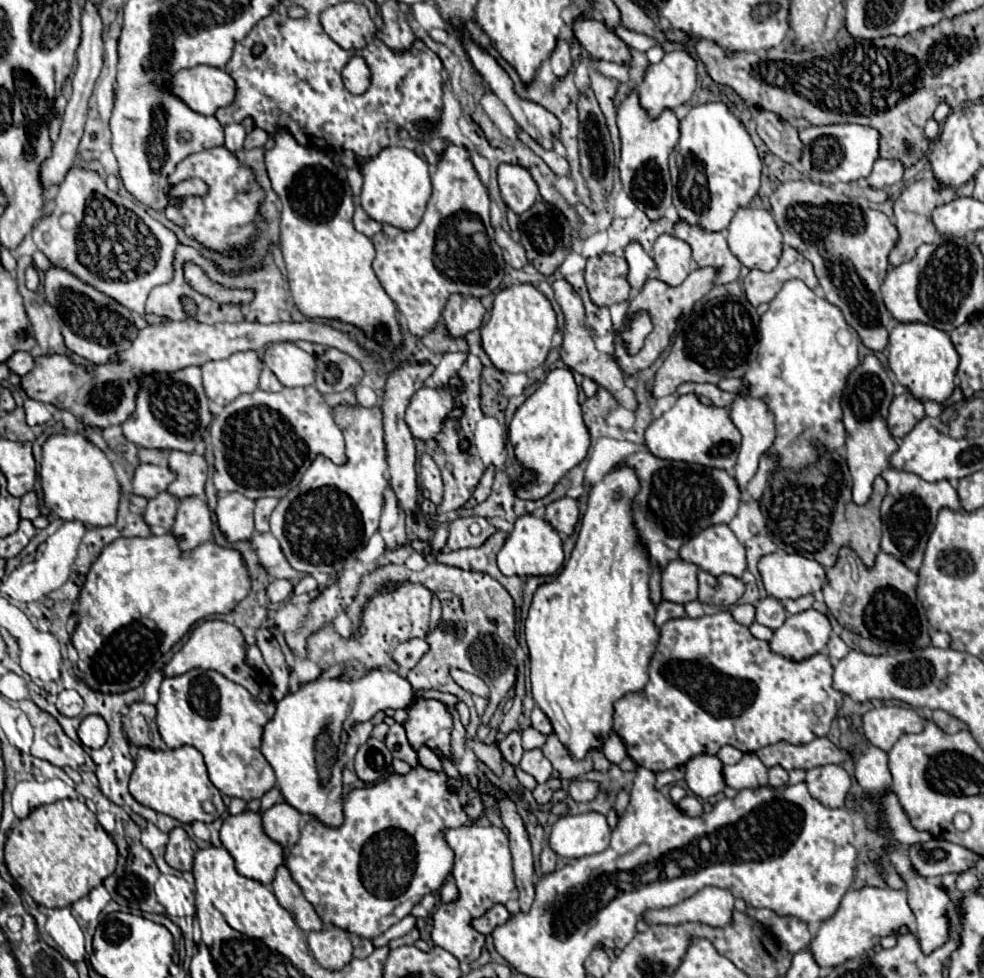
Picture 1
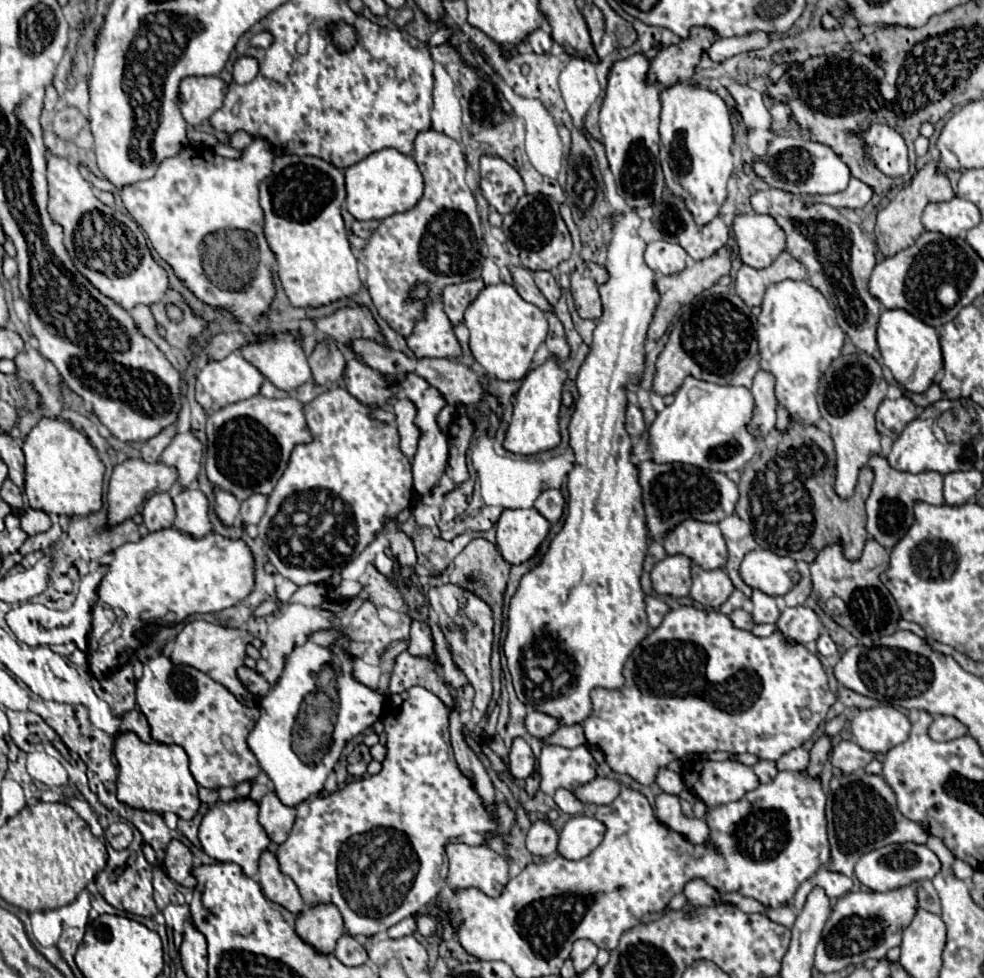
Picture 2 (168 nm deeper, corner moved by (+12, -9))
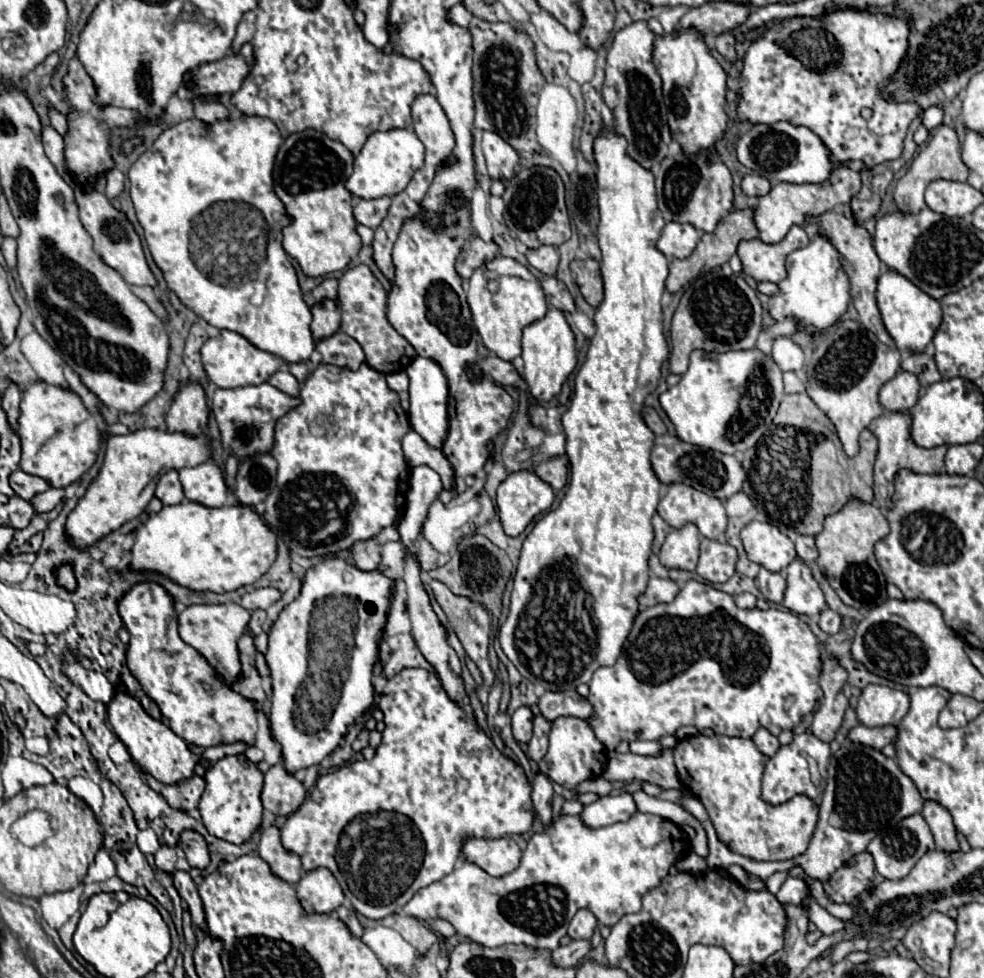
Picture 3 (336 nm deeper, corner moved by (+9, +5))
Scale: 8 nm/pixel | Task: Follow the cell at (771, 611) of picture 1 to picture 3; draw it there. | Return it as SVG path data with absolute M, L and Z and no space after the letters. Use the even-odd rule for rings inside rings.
M761 566L759 576L757 576L757 584L759 590L763 592L763 596L771 602L781 602L783 600L783 592L785 592L785 578L779 572L769 572L767 568Z

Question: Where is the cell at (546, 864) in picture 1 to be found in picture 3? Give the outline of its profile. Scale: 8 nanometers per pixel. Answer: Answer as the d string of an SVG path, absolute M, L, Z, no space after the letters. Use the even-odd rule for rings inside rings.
M535 774L531 800L533 800L533 808L535 808L537 816L545 824L551 822L551 798L553 798L553 784L551 784L551 780L545 774Z

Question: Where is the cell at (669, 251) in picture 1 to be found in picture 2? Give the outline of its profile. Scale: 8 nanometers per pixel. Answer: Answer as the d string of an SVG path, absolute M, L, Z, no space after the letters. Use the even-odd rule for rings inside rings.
M650 242L646 246L646 264L664 276L678 274L686 268L688 254L678 244L670 242Z

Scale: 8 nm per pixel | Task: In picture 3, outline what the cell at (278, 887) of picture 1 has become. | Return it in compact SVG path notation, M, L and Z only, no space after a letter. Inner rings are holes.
M267 826L261 834L259 846L257 846L259 856L271 866L271 872L289 884L295 884L301 876L301 860L295 852L289 852L283 848L281 838L279 838L279 828Z

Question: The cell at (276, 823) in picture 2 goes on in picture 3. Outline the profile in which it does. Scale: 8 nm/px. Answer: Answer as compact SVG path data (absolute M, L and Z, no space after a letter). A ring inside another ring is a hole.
M275 764L265 774L265 786L261 792L263 806L275 816L289 816L305 800L307 790L303 784L289 774L283 764Z

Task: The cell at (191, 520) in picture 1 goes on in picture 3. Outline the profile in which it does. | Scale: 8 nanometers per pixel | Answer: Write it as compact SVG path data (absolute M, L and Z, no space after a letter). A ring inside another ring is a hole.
M207 460L195 468L181 468L179 478L187 500L209 508L227 504L227 484L221 468L213 460Z

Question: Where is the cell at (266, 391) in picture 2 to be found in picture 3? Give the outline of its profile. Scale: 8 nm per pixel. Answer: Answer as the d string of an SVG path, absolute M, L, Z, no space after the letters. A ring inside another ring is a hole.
M279 370L275 372L275 376L271 376L271 380L267 380L271 386L279 388L281 392L289 394L289 396L297 396L299 394L299 382L295 380L293 374L289 374L287 370Z

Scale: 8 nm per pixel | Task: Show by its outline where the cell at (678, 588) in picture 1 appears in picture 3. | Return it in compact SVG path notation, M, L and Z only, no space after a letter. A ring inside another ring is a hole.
M685 524L681 528L673 528L659 552L659 560L667 568L681 568L681 570L695 570L699 558L699 530L695 524Z

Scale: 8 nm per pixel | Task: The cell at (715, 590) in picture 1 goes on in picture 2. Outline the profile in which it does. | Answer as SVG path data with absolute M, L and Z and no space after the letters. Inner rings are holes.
M692 566L690 596L696 602L708 608L720 608L732 592L734 584L730 582L726 570L700 570L698 566Z

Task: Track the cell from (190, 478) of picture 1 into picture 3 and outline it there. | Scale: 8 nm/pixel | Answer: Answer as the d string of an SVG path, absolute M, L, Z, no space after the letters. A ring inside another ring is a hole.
M187 380L183 388L173 398L171 408L167 410L167 426L171 432L191 432L191 436L203 434L207 428L209 408L207 394L199 382Z

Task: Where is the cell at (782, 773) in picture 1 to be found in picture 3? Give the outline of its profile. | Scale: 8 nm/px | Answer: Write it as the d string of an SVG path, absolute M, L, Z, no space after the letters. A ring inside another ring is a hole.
M759 728L759 730L755 732L753 742L757 744L757 748L759 748L765 756L773 756L773 754L777 752L777 748L779 748L777 736L773 736L773 734L771 734L769 730L765 730L765 728Z

